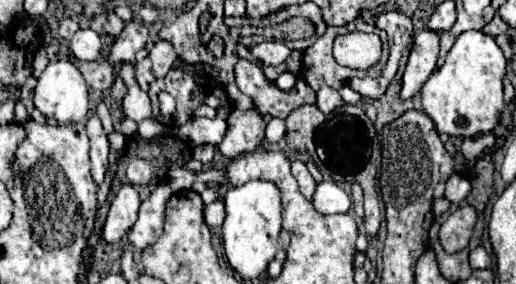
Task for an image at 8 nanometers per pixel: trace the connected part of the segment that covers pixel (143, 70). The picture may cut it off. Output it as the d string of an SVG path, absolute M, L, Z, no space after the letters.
M144 58L142 62L136 64L136 82L140 84L140 88L144 88L144 92L150 88L150 84L154 82L154 74L152 74L152 62L150 58Z

